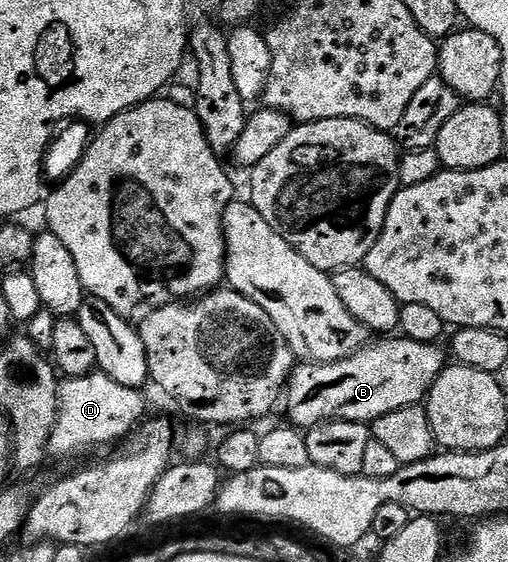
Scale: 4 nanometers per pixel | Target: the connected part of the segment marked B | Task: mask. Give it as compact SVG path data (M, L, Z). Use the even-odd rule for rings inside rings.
M405 338L379 340L382 340L379 344L367 343L360 351L331 364L299 363L290 373L290 379L284 389L284 408L286 404L286 412L290 415L289 423L303 430L314 428L327 420L351 420L366 424L384 414L392 414L392 410L422 404L429 396L430 388L436 382L436 378L442 373L443 368L447 367L448 356L446 360L438 344L425 344Z

